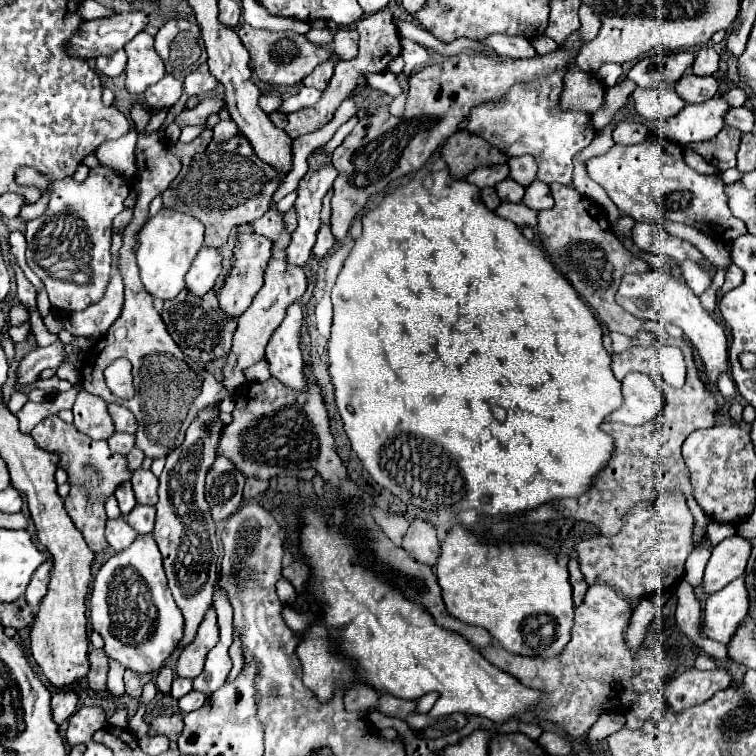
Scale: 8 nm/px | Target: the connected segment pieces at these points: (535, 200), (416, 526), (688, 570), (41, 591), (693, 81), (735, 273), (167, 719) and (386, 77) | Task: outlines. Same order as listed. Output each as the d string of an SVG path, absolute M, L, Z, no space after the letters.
M534 180L528 188L526 188L526 194L524 194L524 200L522 200L526 206L534 208L534 210L546 210L546 208L552 208L554 206L554 198L550 194L550 186L540 182L540 180Z
M414 518L410 522L410 528L404 536L402 548L406 554L410 554L414 560L434 566L440 556L440 542L436 538L436 528L428 520Z
M707 540L702 546L694 548L685 563L684 580L694 588L702 583L705 566L711 556L712 545Z
M46 556L46 562L34 572L34 576L32 576L32 580L26 588L26 602L32 608L36 608L38 602L42 600L42 596L46 594L46 586L48 586L48 580L50 580L50 576L48 576L50 566L52 566L52 560L50 560L50 556Z
M688 72L676 82L674 88L676 88L678 96L684 98L684 102L698 104L698 102L706 102L716 96L718 82L712 76L696 76L696 74Z
M732 266L732 268L728 270L728 274L726 274L726 282L724 282L724 286L720 288L720 292L726 294L726 292L730 292L732 288L736 288L736 286L740 286L740 284L742 284L742 270L740 270L738 266Z
M158 716L152 720L148 734L152 734L152 736L164 734L164 736L168 736L170 742L176 742L180 732L182 732L182 716Z
M388 69L380 73L366 72L366 80L370 87L381 90L393 98L403 91L395 74Z

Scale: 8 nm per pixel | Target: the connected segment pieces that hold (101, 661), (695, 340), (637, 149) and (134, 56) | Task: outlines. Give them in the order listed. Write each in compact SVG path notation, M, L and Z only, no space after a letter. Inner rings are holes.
M92 648L90 650L90 676L86 678L88 688L92 692L104 692L106 678L108 678L108 656L104 654L104 650Z
M660 268L660 270L648 270L642 274L626 274L620 282L618 294L616 294L616 302L628 310L630 314L634 314L636 318L642 320L664 320L670 324L676 324L684 330L684 336L696 346L698 354L702 356L706 374L710 378L710 382L716 386L716 378L728 370L728 340L724 334L724 328L714 322L710 318L710 314L702 308L700 298L690 290L690 286L684 280L676 280L670 270ZM636 300L646 300L646 308L638 308L634 302Z
M632 120L618 122L614 128L614 134L612 134L616 146L612 146L606 154L590 158L586 162L588 176L606 190L610 200L618 206L620 214L632 216L638 222L654 222L654 224L660 224L662 220L682 222L682 224L694 226L698 230L704 230L708 236L718 236L718 242L724 242L724 244L732 242L736 236L742 236L746 232L746 226L742 220L732 216L722 178L720 176L704 176L704 174L698 174L696 170L692 170L684 162L684 154L678 144L672 144L670 140L660 138L660 136L650 136L650 138L646 138L646 136L648 136L648 128L644 124L632 122Z
M140 32L126 46L128 66L126 66L126 88L132 94L142 94L148 86L162 80L166 74L164 62L154 50L154 36Z

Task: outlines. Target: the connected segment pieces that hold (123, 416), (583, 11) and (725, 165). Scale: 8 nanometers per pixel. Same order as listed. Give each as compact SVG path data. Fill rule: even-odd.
M108 404L108 412L110 412L112 422L114 422L114 426L116 426L118 432L134 434L134 430L138 428L138 424L136 424L134 414L128 408L124 408L120 404Z
M586 4L580 6L580 22L582 22L584 38L586 40L594 40L594 36L598 36L598 32L600 32L600 18Z
M724 126L712 140L698 142L698 146L692 146L694 152L698 152L706 162L714 162L722 172L736 166L736 150L740 144L742 132Z

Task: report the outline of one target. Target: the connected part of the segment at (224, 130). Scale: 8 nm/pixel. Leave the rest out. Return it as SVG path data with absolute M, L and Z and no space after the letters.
M218 122L216 128L214 128L214 142L220 144L220 142L228 142L230 138L238 136L238 128L234 126L234 122Z

